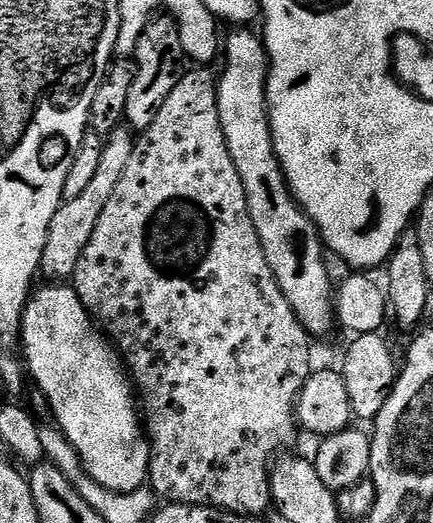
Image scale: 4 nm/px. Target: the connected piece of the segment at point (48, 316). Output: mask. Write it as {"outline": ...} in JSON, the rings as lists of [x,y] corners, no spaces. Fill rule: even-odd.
{"outline":[[[39,286],[31,294],[22,314],[20,355],[25,370],[32,383],[42,390],[41,398],[48,404],[52,415],[54,411],[58,418],[57,426],[66,440],[77,449],[88,474],[100,485],[104,485],[104,489],[134,491],[147,482],[150,474],[150,445],[140,422],[140,411],[136,406],[136,395],[126,365],[114,344],[99,330],[95,320],[84,309],[73,286],[46,286],[50,287]]]}

